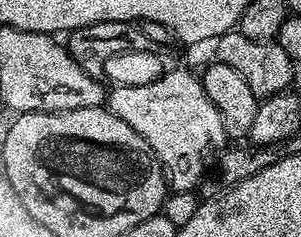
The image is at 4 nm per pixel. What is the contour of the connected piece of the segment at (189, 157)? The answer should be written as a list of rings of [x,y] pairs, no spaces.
[[[172,68],[160,78],[144,80],[136,86],[117,85],[106,96],[109,112],[124,120],[144,140],[144,143],[160,165],[171,191],[191,192],[197,189],[208,164],[228,144],[225,126],[215,104],[207,98],[201,79],[186,68]]]

